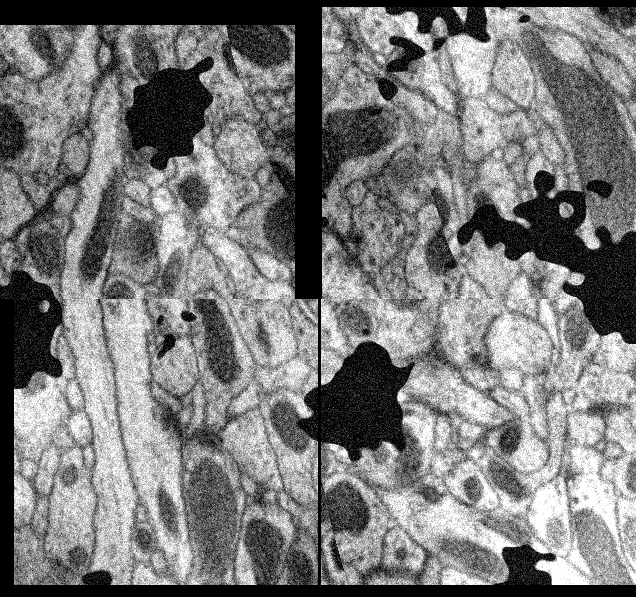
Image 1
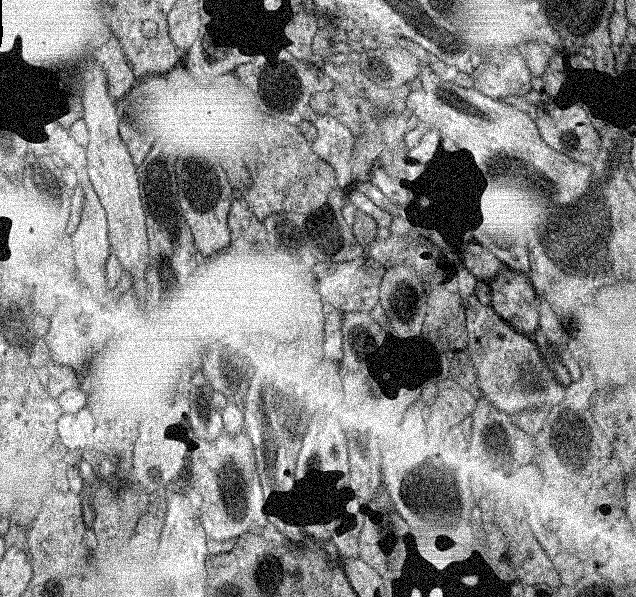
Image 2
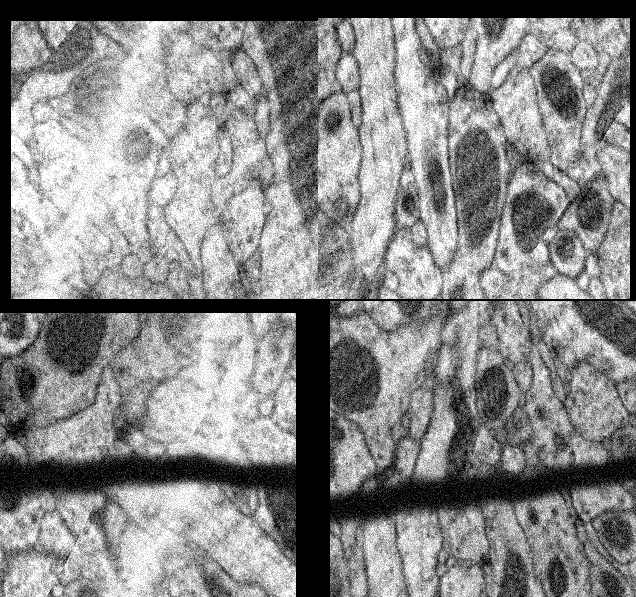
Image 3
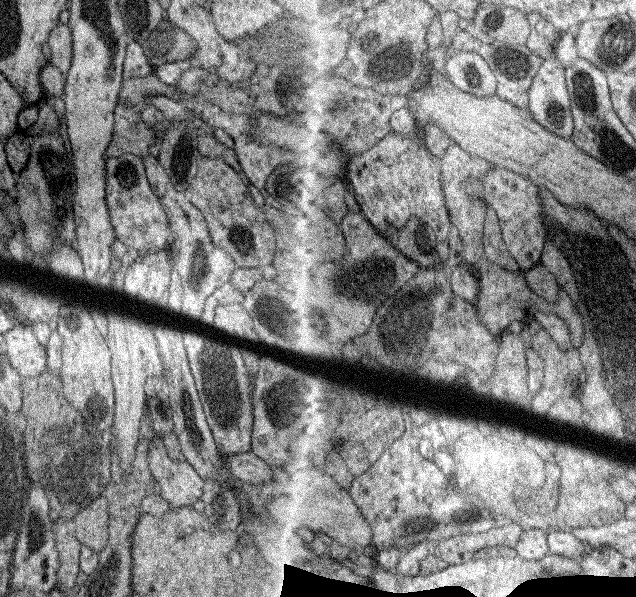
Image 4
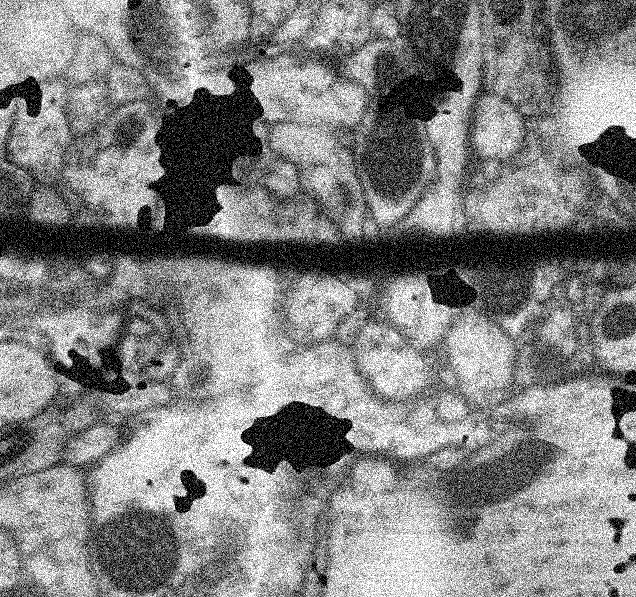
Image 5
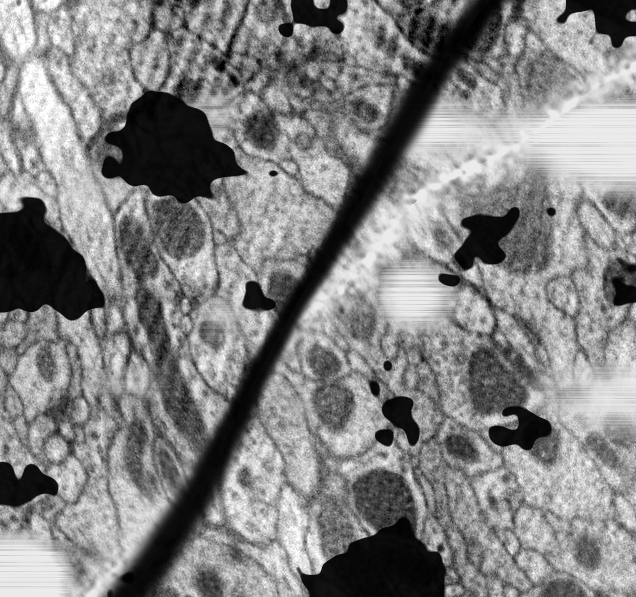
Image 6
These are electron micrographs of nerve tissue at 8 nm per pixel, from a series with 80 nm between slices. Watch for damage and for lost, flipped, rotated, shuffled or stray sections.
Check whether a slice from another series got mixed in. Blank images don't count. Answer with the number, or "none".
5

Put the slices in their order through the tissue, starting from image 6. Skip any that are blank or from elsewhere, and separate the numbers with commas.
6, 2, 1, 3, 4

